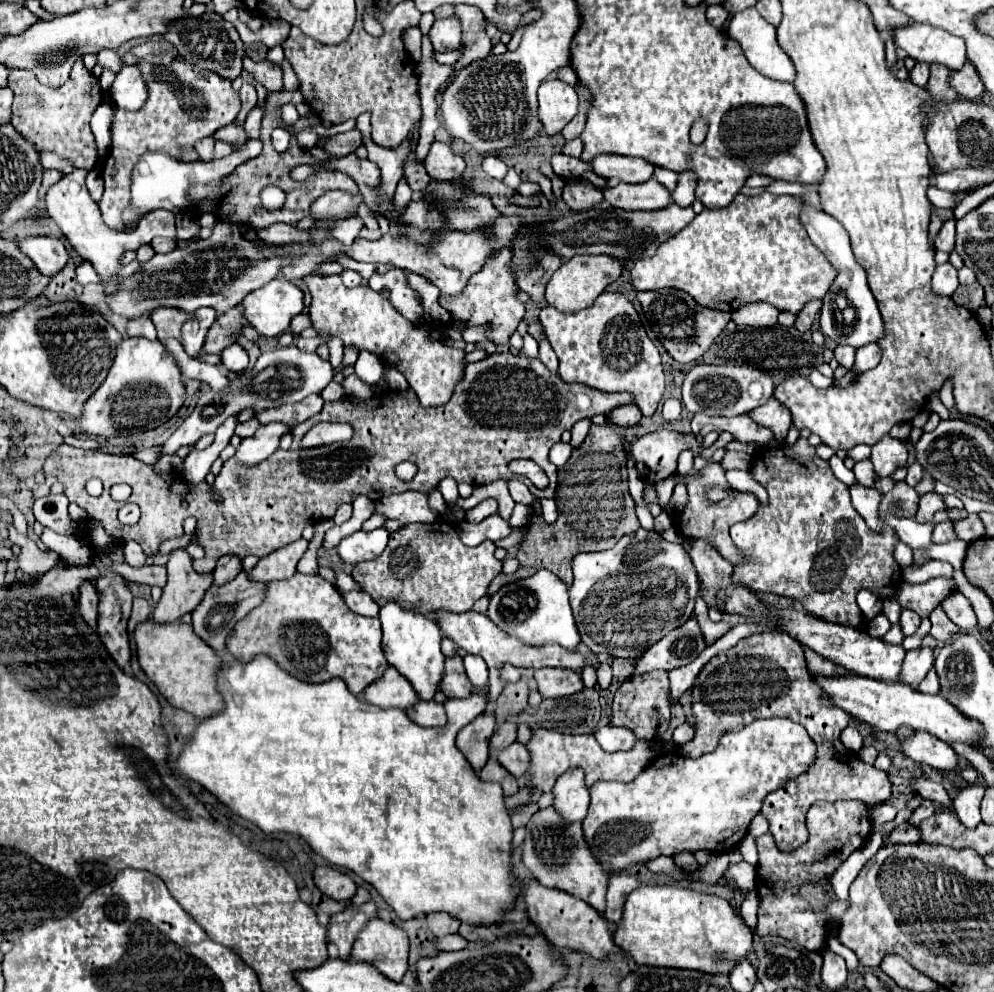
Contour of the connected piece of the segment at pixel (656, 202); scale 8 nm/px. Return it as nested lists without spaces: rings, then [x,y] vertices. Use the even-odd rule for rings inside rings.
[[[650,178],[644,184],[618,184],[614,188],[604,190],[604,198],[622,210],[662,210],[672,204],[670,192],[656,180]]]

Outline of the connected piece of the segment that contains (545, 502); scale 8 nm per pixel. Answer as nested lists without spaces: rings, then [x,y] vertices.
[[[542,498],[542,516],[546,522],[554,522],[558,512],[556,512],[556,502],[554,500],[548,500],[548,498]]]

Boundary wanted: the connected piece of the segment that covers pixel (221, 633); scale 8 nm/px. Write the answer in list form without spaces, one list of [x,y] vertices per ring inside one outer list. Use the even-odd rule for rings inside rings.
[[[240,572],[232,582],[222,584],[222,586],[212,586],[200,606],[192,612],[192,628],[194,632],[216,652],[226,650],[226,638],[236,626],[238,620],[242,620],[252,608],[256,608],[264,600],[264,586],[262,582],[252,582],[248,580],[246,572]]]

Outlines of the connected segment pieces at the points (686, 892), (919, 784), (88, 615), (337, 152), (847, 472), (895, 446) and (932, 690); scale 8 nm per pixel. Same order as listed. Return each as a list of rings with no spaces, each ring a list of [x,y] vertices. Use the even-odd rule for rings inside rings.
[[[650,884],[650,886],[640,886],[638,890],[634,890],[624,904],[624,916],[614,932],[614,942],[616,946],[620,946],[624,952],[628,952],[636,964],[644,964],[644,966],[662,966],[662,968],[682,968],[682,970],[698,970],[704,974],[730,974],[732,968],[740,962],[746,960],[748,954],[752,952],[752,940],[754,940],[754,932],[752,928],[740,918],[738,912],[734,912],[734,908],[728,904],[728,900],[718,898],[718,896],[710,896],[704,892],[696,892],[692,888],[684,888],[684,886],[674,886],[674,884],[666,884],[666,886],[658,886],[658,884]]]
[[[918,778],[914,784],[916,784],[916,792],[922,798],[932,800],[932,802],[936,802],[940,806],[950,806],[952,804],[952,800],[950,800],[950,796],[948,796],[948,792],[944,790],[942,784],[938,784],[938,782],[930,780],[930,778]]]
[[[84,584],[82,588],[82,594],[80,594],[80,614],[82,618],[86,620],[86,624],[96,630],[96,620],[98,620],[98,594],[96,594],[96,588],[92,584]]]
[[[350,130],[346,134],[330,136],[330,140],[322,148],[332,156],[346,156],[350,152],[356,152],[358,146],[362,146],[362,134],[358,130]]]
[[[832,456],[830,458],[830,466],[832,466],[832,472],[838,480],[842,480],[846,486],[854,486],[856,484],[856,478],[854,478],[854,472],[844,464],[844,460],[840,460],[838,456]]]
[[[884,436],[878,444],[872,446],[872,456],[870,462],[874,464],[874,474],[876,478],[886,478],[890,476],[896,468],[906,466],[908,460],[908,450],[904,442]]]
[[[932,668],[932,670],[926,674],[926,678],[920,682],[918,690],[924,692],[924,694],[938,694],[940,686],[938,686],[938,676],[936,676],[936,670],[934,670],[934,668]]]

